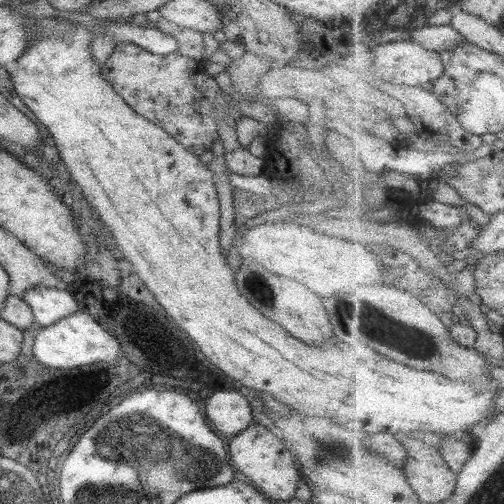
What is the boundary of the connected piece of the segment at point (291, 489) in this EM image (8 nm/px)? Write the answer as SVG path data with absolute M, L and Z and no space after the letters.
M249 426L246 430L239 432L232 442L228 444L230 450L230 462L236 464L236 468L246 474L258 490L262 490L266 496L276 498L276 500L290 500L294 498L296 484L298 484L298 468L294 466L294 456L287 448L281 436L265 426Z

